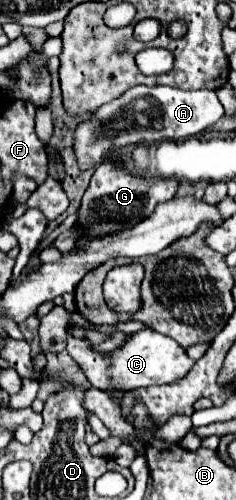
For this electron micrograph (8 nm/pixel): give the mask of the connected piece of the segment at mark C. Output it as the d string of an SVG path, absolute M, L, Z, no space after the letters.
M83 326L67 328L69 356L81 366L81 370L85 372L91 386L99 388L99 390L125 392L125 390L133 390L133 388L141 388L141 386L169 384L169 382L185 376L185 372L189 372L189 368L195 364L177 342L173 342L169 336L153 332L151 328L133 332L131 336L127 336L127 340L119 348L115 348L111 352L97 350L97 346L101 342L105 342L109 336L111 334L99 332L95 328L83 328Z

